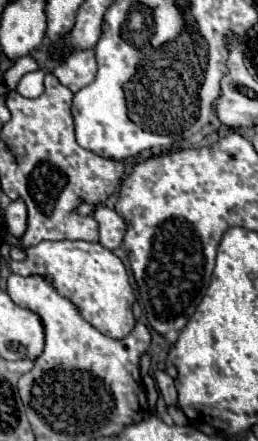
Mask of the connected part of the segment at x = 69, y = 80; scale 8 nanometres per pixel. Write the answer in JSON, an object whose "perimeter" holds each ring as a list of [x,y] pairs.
{"perimeter":[[[94,48],[88,50],[74,50],[60,66],[52,70],[52,74],[58,78],[62,86],[66,86],[70,92],[78,92],[86,84],[90,84],[96,78],[96,58]]]}

